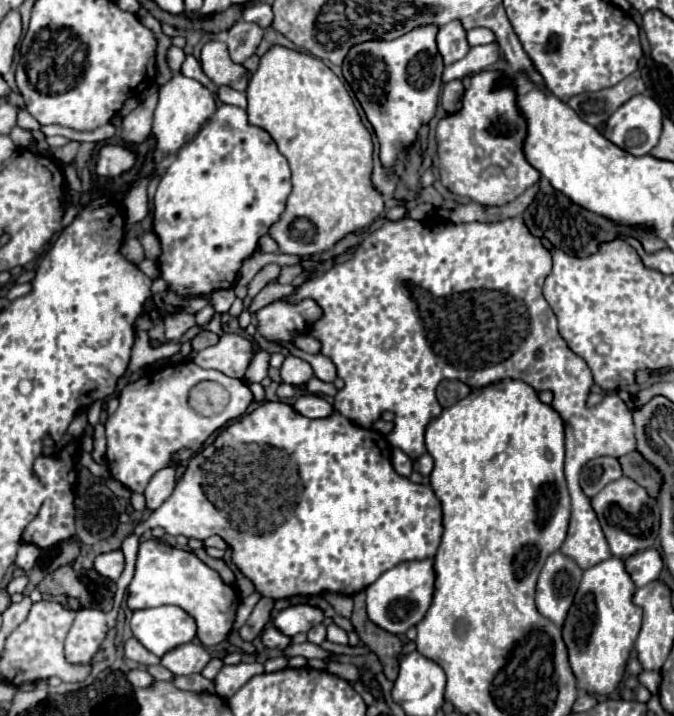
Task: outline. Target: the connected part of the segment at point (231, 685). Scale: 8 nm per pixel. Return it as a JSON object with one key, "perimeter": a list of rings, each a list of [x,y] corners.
{"perimeter":[[[238,663],[238,665],[224,665],[218,677],[214,679],[216,695],[228,699],[234,695],[250,677],[262,673],[264,667],[260,663]]]}

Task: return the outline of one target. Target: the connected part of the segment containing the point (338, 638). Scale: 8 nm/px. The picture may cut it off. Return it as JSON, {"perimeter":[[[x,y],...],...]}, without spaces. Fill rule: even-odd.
{"perimeter":[[[330,623],[330,625],[328,625],[328,641],[330,641],[330,643],[338,643],[338,645],[348,645],[346,631],[340,629],[336,623]]]}

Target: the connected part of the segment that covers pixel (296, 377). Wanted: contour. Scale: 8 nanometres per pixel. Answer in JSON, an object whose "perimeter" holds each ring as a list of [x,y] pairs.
{"perimeter":[[[288,355],[280,367],[280,373],[282,373],[282,381],[284,383],[290,383],[294,387],[300,387],[304,385],[312,375],[312,365],[300,357],[294,357],[294,355]]]}

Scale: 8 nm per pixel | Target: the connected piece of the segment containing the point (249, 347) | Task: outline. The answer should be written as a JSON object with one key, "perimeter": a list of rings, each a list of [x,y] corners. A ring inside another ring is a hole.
{"perimeter":[[[222,333],[220,341],[202,349],[194,363],[202,369],[216,369],[228,377],[242,379],[259,346],[244,335]]]}

